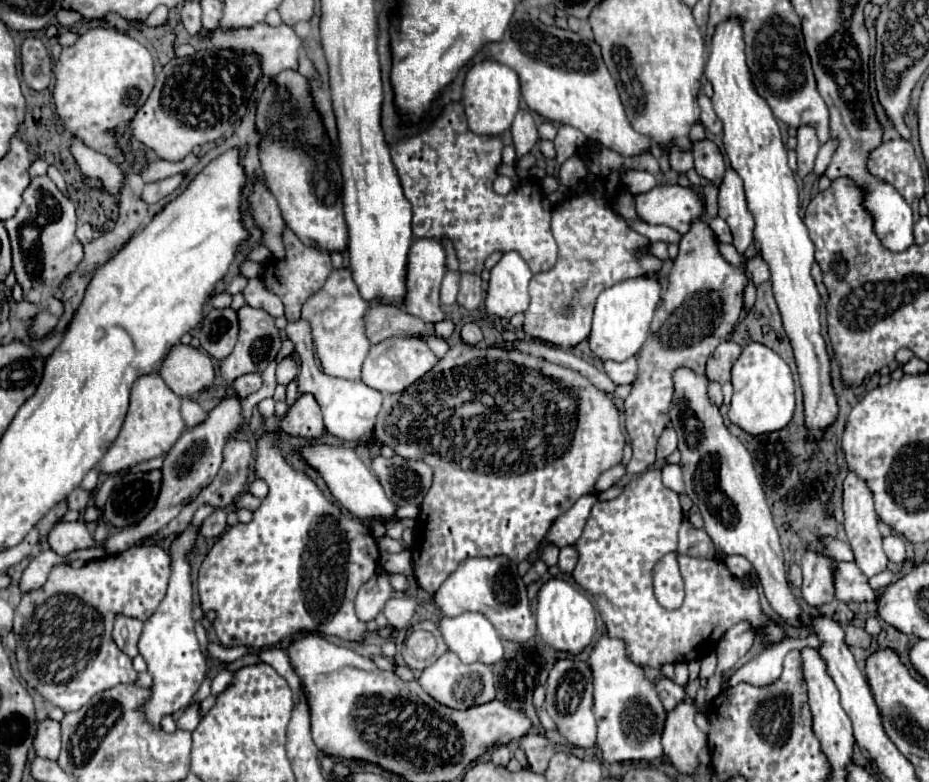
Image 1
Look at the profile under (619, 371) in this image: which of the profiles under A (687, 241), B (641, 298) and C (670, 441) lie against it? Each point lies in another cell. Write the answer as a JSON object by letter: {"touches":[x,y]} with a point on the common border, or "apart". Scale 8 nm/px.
{"A":{"touches":[637,370]},"B":{"touches":[619,361]},"C":"apart"}

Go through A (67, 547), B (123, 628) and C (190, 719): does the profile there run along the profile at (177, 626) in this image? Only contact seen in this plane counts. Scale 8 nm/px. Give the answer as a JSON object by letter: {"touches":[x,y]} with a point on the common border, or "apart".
{"A":"apart","B":{"touches":[139,638]},"C":{"touches":[184,709]}}

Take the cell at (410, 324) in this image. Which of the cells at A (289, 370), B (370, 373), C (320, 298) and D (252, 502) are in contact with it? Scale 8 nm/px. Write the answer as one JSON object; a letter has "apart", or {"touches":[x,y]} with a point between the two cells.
{"A":"apart","B":{"touches":[401,337]},"C":{"touches":[365,323]},"D":"apart"}

